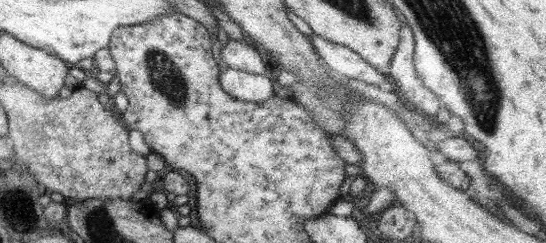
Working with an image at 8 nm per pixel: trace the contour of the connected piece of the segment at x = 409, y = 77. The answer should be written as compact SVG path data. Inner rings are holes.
M406 24L399 29L399 42L388 67L387 76L403 98L414 106L418 112L424 113L427 118L433 119L437 110L442 108L442 102L421 82L415 72L412 60L414 40L412 32Z

